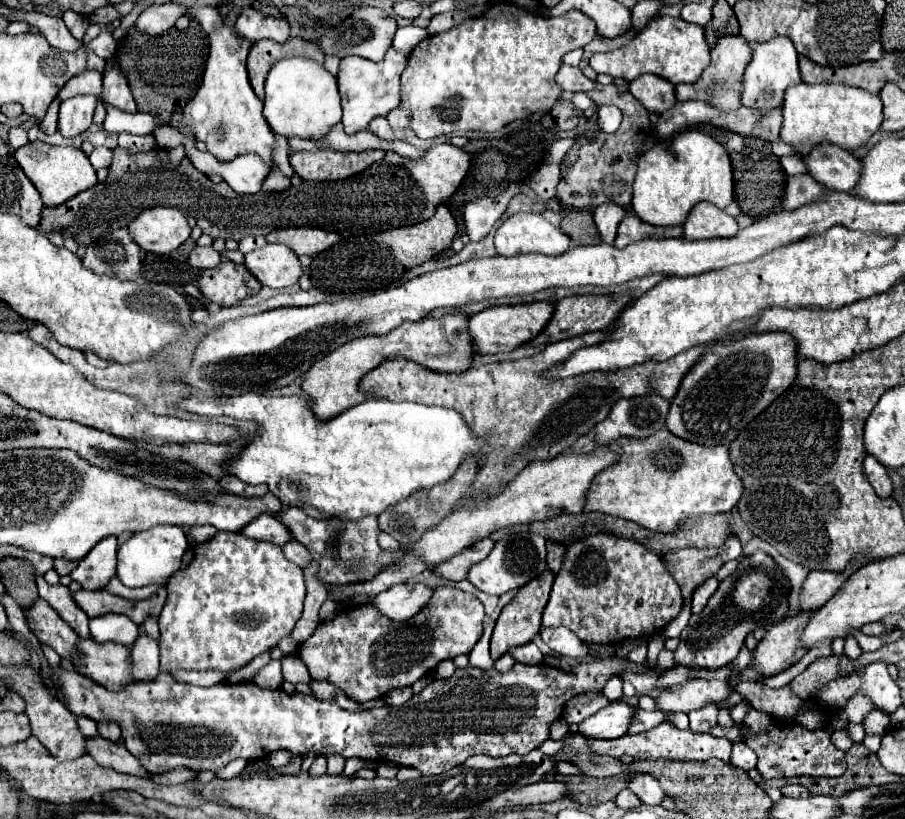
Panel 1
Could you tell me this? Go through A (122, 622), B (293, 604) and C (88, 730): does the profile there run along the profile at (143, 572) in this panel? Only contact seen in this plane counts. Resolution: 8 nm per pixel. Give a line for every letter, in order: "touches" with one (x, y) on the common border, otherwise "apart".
A: apart
B: touches (179, 566)
C: apart

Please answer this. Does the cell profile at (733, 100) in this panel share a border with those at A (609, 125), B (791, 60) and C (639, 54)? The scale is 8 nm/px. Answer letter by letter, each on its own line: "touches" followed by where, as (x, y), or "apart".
A: apart
B: touches (743, 73)
C: touches (701, 72)

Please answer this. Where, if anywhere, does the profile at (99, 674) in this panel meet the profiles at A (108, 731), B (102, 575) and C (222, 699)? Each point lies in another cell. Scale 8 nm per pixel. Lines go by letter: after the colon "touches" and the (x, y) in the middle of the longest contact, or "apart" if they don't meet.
A: apart
B: apart
C: touches (103, 685)

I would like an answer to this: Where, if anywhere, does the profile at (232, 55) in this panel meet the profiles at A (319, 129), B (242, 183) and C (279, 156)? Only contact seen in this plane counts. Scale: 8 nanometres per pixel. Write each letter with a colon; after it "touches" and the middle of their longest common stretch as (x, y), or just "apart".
A: touches (265, 117)
B: touches (244, 153)
C: touches (273, 148)

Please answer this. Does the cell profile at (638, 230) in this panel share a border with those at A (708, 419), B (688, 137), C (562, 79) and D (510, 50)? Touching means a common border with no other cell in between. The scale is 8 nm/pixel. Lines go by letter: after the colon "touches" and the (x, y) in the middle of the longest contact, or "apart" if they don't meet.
A: apart
B: touches (653, 224)
C: apart
D: apart

